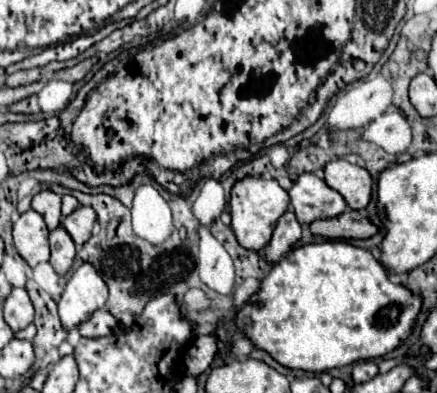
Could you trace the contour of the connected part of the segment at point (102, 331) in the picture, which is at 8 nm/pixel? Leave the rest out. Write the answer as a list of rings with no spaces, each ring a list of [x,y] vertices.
[[[98,309],[88,321],[78,325],[78,331],[80,331],[82,337],[98,339],[98,337],[112,335],[116,327],[118,327],[118,321],[106,309]]]

